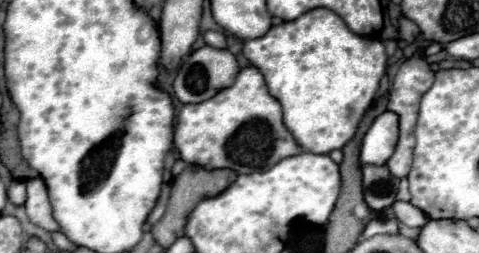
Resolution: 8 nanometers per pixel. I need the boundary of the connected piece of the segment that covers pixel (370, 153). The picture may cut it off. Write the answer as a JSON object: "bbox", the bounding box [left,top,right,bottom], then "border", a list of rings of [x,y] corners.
{"bbox":[360,112,398,166],"border":[[[394,112],[380,114],[366,132],[360,146],[362,166],[384,166],[398,142],[398,116]]]}

